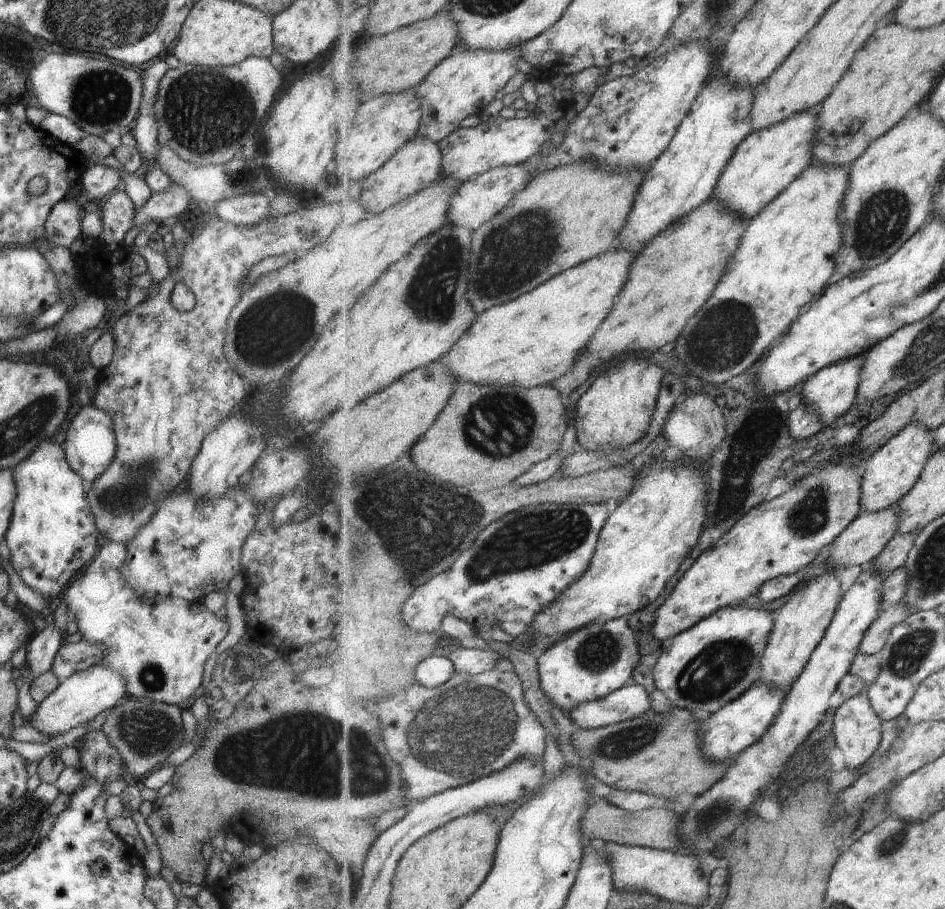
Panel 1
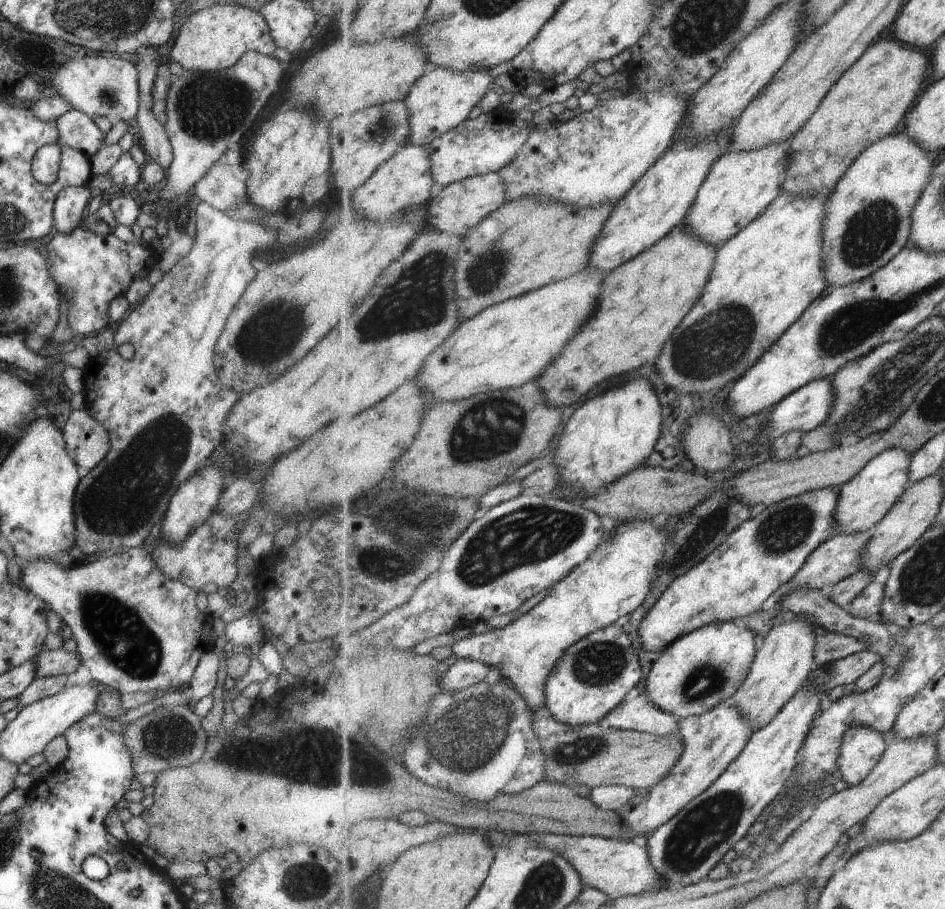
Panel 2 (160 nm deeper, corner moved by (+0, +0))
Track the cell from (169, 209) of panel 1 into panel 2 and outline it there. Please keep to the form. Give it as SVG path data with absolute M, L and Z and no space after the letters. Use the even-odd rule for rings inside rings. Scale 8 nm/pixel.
M247 51L226 69L211 72L183 70L181 75L172 77L165 99L166 119L163 124L172 148L172 161L165 169L166 182L159 192L159 201L170 203L172 198L177 199L177 196L193 186L217 159L223 159L226 148L235 148L235 142L251 128L267 98L277 88L281 74L283 68L277 59L260 52Z

